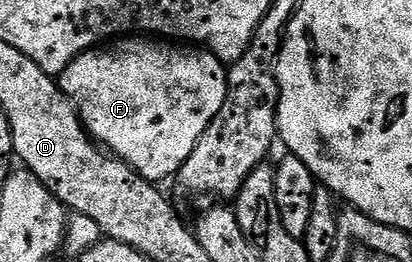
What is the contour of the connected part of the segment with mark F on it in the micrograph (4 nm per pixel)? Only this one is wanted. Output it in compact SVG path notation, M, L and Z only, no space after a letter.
M119 37L114 41L108 42L106 45L100 45L89 51L82 51L82 53L57 76L57 82L59 88L70 97L76 109L79 110L79 118L83 120L83 125L87 128L88 135L90 135L100 147L106 149L110 154L114 155L115 158L123 160L124 163L128 163L141 178L160 181L159 179L167 179L170 175L171 178L178 176L179 171L189 157L189 153L193 153L193 149L197 145L201 133L205 133L205 129L211 124L213 117L217 117L221 105L225 105L225 97L227 96L227 72L228 68L213 52L200 49L195 45L180 45L175 41L160 41L155 37Z

